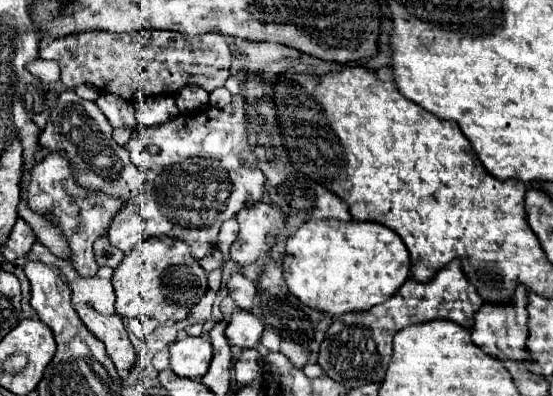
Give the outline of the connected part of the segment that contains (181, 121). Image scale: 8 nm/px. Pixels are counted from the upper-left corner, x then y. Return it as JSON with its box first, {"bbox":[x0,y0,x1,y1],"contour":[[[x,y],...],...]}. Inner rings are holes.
{"bbox":[108,96,264,258],"contour":[[[234,96],[234,100],[224,108],[208,106],[208,110],[200,110],[194,114],[178,114],[176,118],[150,126],[136,128],[132,138],[124,144],[128,148],[134,166],[146,172],[144,192],[128,202],[114,218],[108,240],[112,246],[130,254],[134,246],[138,246],[144,238],[150,236],[172,236],[188,244],[194,258],[204,258],[212,250],[218,248],[218,232],[220,224],[228,218],[234,218],[238,210],[242,210],[248,202],[262,200],[264,194],[264,174],[256,166],[248,166],[240,162],[242,150],[254,150],[248,142],[248,124],[246,124],[246,102],[242,96]]]}

